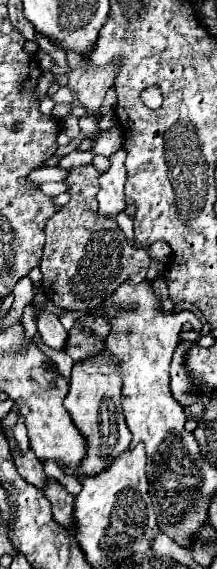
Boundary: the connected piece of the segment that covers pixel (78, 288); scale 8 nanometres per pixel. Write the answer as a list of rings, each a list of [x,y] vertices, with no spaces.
[[[94,165],[70,169],[64,179],[68,183],[70,201],[60,207],[44,227],[46,243],[40,261],[42,291],[54,301],[54,305],[72,311],[98,307],[118,289],[120,283],[128,279],[142,281],[150,265],[148,251],[132,247],[118,223],[98,213],[98,177],[100,171],[94,169]]]

